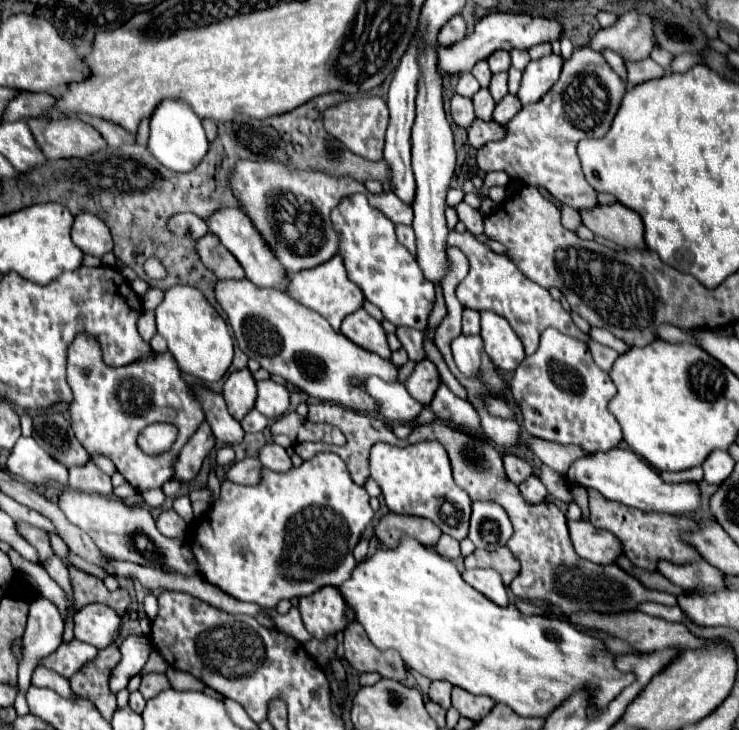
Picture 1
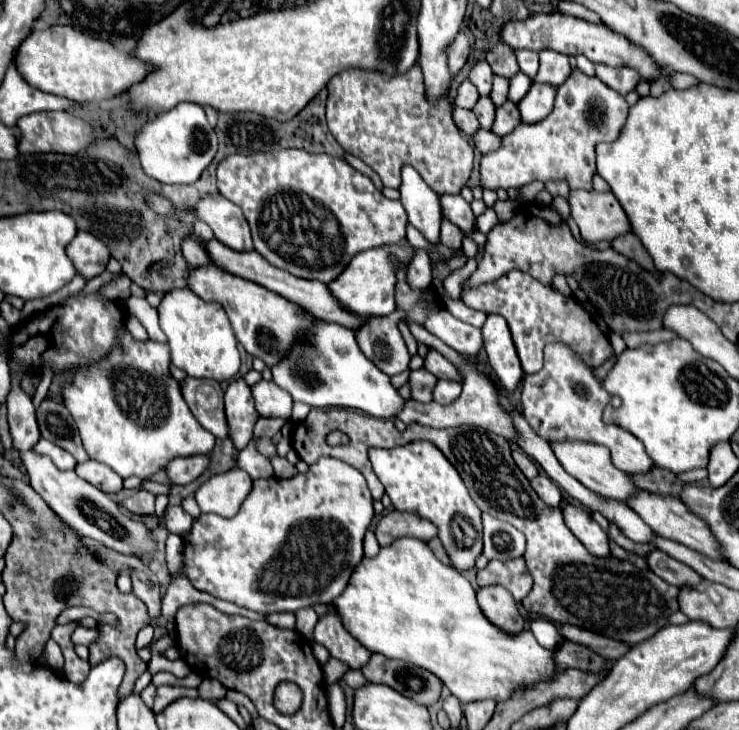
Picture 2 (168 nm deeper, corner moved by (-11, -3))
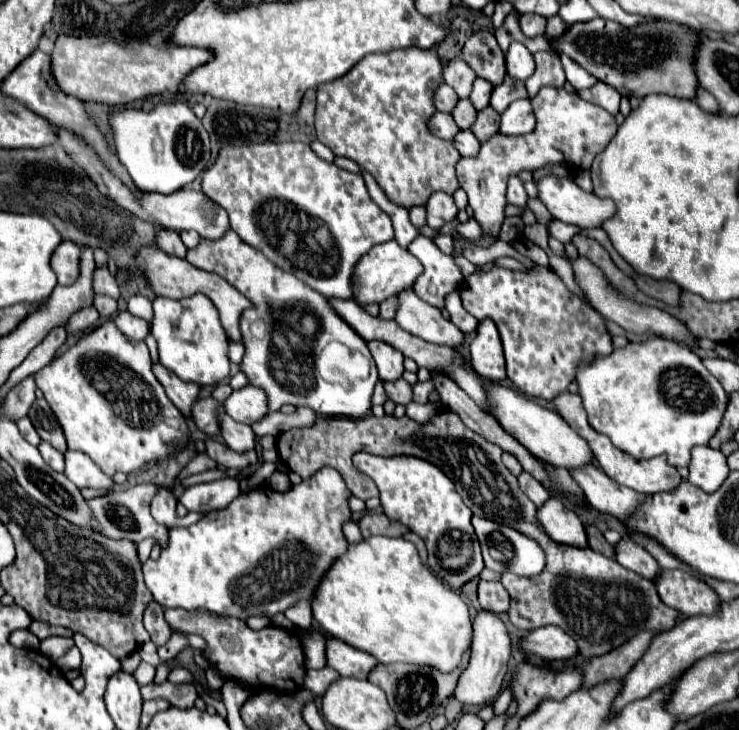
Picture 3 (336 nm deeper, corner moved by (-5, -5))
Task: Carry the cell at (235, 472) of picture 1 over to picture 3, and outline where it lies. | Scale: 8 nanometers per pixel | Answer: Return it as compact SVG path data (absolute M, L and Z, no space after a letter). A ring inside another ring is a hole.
M224 477L224 479L210 481L210 483L198 483L198 485L188 487L182 493L180 503L186 505L188 511L208 513L208 511L226 509L226 505L230 505L230 501L238 497L238 493L240 493L238 479Z

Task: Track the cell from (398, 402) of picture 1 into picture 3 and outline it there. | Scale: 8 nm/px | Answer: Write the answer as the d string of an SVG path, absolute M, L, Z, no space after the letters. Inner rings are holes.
M234 231L226 233L226 237L218 241L204 239L198 247L188 251L186 261L200 269L218 273L254 303L254 309L244 311L240 319L240 331L246 347L240 369L248 375L252 385L266 391L270 411L278 411L286 403L292 403L296 407L310 407L316 415L366 417L372 411L372 393L376 379L376 365L372 359L368 359L372 367L368 377L364 377L364 383L358 381L348 385L340 381L328 381L322 379L316 369L318 355L330 341L344 345L344 339L352 339L350 349L360 351L364 357L370 355L364 341L326 305L326 299L318 291L292 277L292 273L282 273L282 269L262 257L262 253L256 253L256 249L246 245ZM312 317L322 323L314 335L314 341Z

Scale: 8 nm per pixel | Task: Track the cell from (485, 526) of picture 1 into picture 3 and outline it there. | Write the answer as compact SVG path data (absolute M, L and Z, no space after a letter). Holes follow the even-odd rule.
M472 517L472 525L476 529L476 537L480 541L480 547L482 547L482 555L484 555L484 563L488 569L496 571L496 573L502 573L502 571L510 571L510 573L516 573L516 575L526 575L526 577L532 577L532 575L538 575L544 565L546 565L546 559L544 559L544 553L540 549L540 545L532 539L528 539L526 535L514 531L512 527L506 527L506 525L498 525L490 519L482 519L482 517Z

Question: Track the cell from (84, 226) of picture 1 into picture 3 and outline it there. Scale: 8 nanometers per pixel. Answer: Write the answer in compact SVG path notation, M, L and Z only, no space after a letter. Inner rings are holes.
M62 241L52 255L52 269L58 277L58 285L74 285L80 277L82 247L74 241Z

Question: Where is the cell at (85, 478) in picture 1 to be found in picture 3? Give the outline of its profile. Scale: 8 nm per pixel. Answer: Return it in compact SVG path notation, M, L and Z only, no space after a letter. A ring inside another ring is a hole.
M68 451L66 453L66 477L74 481L80 489L92 487L92 489L106 489L110 491L114 487L112 477L108 477L98 465L80 451Z

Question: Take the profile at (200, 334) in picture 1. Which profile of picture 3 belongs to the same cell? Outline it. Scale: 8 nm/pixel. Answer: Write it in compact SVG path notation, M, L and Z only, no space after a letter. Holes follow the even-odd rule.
M196 293L194 297L178 301L156 297L150 331L158 343L160 363L176 373L182 381L192 381L198 385L218 385L230 375L228 337L222 329L218 309L206 295Z

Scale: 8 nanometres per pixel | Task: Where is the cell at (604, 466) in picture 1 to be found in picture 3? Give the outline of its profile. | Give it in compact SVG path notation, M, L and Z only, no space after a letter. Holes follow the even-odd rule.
M486 381L486 389L490 391L490 405L502 429L506 429L516 441L520 441L526 449L530 449L538 459L564 469L580 469L584 465L594 463L594 453L586 443L586 439L580 437L574 429L570 429L558 413L530 401L526 395L510 387Z

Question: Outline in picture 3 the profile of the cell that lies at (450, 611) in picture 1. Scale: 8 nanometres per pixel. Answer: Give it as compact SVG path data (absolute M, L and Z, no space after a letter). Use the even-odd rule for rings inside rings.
M370 537L358 545L348 545L348 551L330 567L330 573L318 587L318 597L312 601L312 615L324 633L342 639L344 643L374 655L380 663L412 663L428 665L442 673L450 673L462 665L464 653L472 645L472 623L468 605L462 597L446 587L428 565L418 557L416 547L406 539Z

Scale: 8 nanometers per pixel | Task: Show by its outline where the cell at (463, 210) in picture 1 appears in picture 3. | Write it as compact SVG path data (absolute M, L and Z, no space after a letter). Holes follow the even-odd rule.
M432 193L426 203L426 211L428 211L428 227L432 229L440 229L444 223L448 223L458 215L454 197L448 193Z

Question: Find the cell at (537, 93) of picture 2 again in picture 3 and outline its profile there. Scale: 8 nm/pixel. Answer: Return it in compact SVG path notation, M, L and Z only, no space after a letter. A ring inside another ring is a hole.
M518 99L502 113L500 133L524 135L524 133L530 133L534 129L534 125L536 125L536 117L534 117L530 99Z

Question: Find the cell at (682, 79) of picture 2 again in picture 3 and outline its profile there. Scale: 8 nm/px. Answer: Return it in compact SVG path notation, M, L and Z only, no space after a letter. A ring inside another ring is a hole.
M698 87L696 89L696 97L694 97L694 101L702 107L702 109L706 109L706 111L720 111L720 107L718 107L718 103L714 101L714 97L710 97L710 93L706 93L706 89L702 89L702 87Z

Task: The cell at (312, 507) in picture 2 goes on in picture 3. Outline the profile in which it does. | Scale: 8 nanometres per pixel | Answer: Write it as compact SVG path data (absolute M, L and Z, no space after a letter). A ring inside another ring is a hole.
M334 467L318 469L312 477L284 493L274 491L268 485L250 489L238 495L226 509L206 513L198 523L182 529L170 529L170 543L162 549L160 559L148 559L142 565L146 587L162 607L182 607L188 611L206 609L240 619L284 613L302 599L310 601L328 569L346 553L348 541L342 533L342 525L352 521L348 505L350 497L352 491Z

